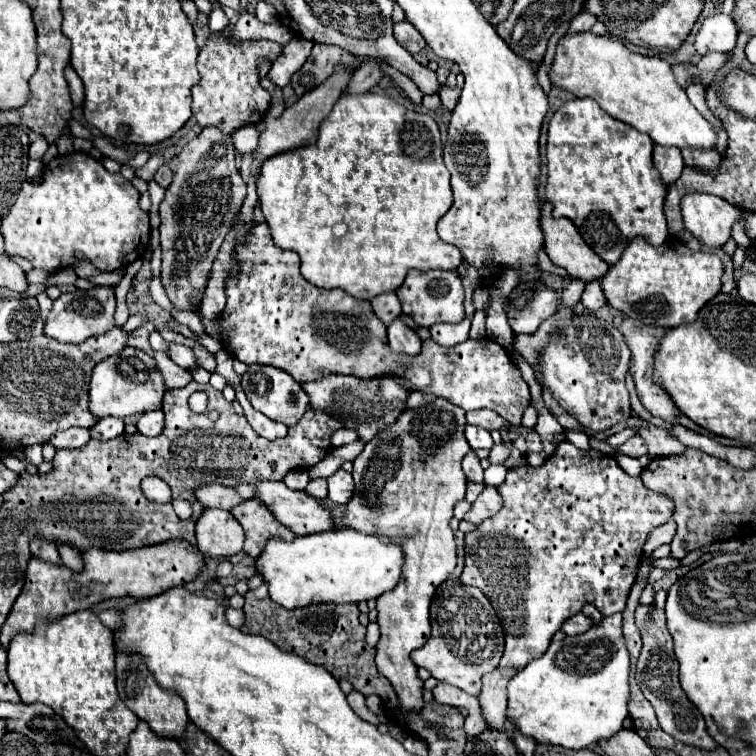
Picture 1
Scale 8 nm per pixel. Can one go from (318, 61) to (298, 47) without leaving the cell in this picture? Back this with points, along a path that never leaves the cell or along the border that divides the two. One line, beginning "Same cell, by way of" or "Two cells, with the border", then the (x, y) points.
Two cells, with the border (290, 84), (293, 74), (295, 74), (295, 72), (299, 70), (299, 68), (303, 66), (303, 64), (309, 59), (314, 43)

